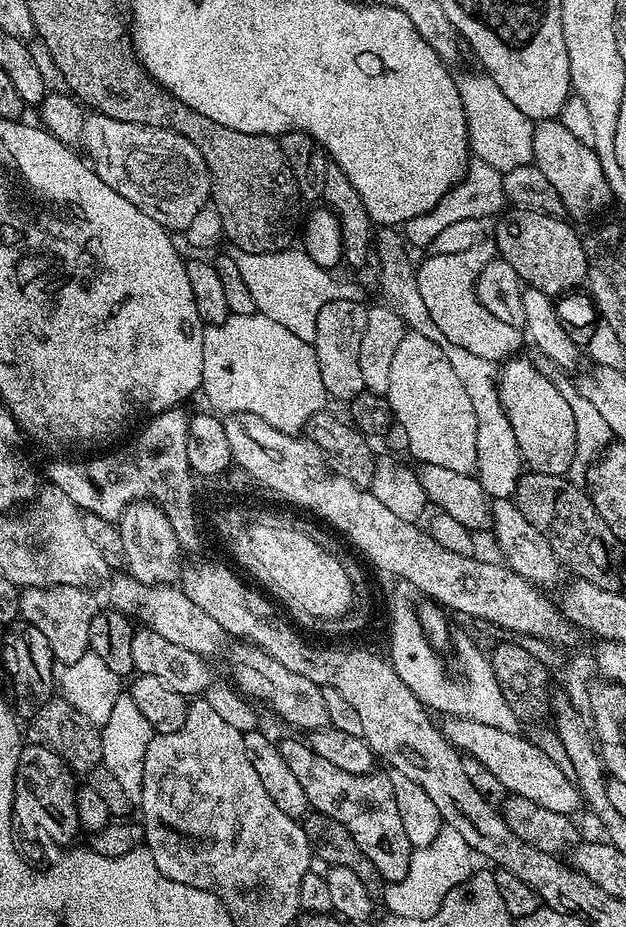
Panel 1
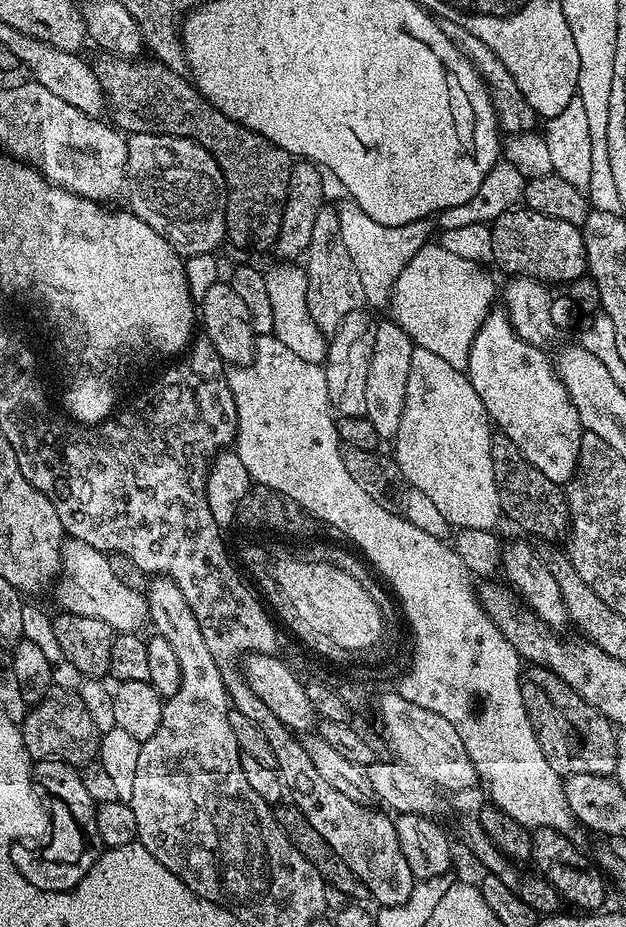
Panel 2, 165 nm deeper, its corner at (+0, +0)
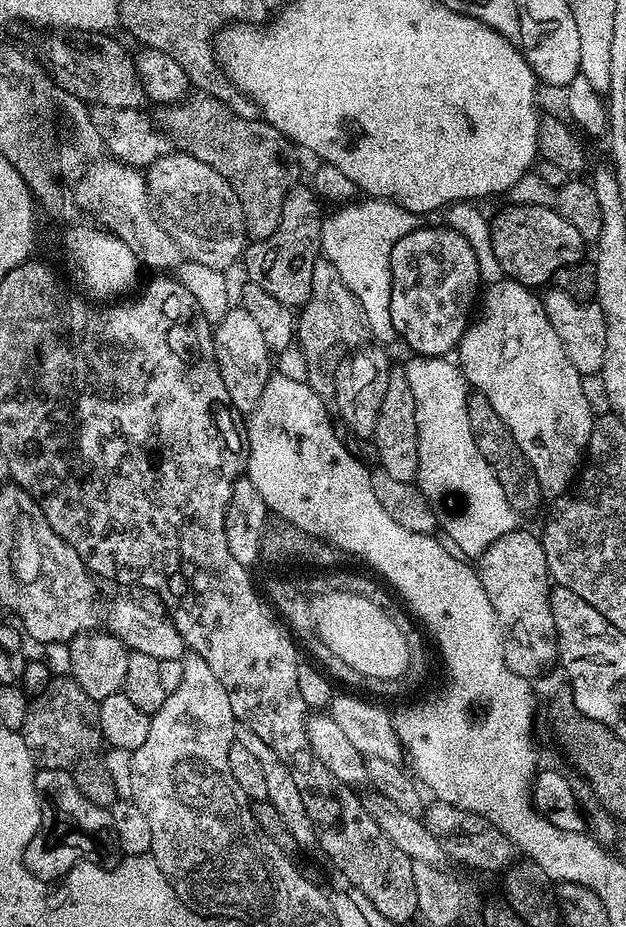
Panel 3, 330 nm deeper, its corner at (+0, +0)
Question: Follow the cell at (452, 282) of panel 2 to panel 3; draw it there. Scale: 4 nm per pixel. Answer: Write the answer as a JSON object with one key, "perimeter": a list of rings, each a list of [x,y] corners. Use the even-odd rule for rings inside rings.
{"perimeter":[[[360,198],[357,204],[354,203],[345,203],[337,207],[340,208],[337,212],[332,212],[329,216],[327,213],[323,217],[320,226],[320,250],[323,259],[330,261],[334,270],[338,270],[338,278],[346,282],[350,294],[358,298],[366,314],[371,339],[388,346],[391,340],[397,339],[390,318],[392,289],[392,275],[388,269],[390,250],[400,238],[422,228],[426,220],[421,213],[408,211],[391,200]]]}

